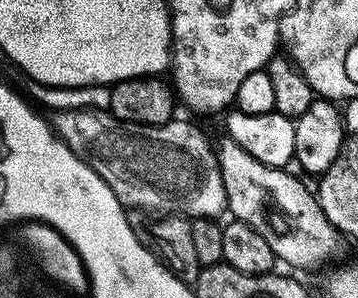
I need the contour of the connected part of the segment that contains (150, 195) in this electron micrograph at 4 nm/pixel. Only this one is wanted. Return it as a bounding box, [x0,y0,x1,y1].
[52,110,227,220]

